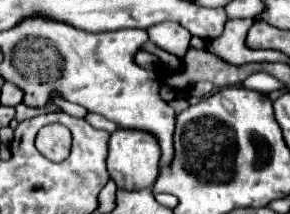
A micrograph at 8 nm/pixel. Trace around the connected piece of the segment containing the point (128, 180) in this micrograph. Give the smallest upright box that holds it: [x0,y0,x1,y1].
[108,129,160,189]

